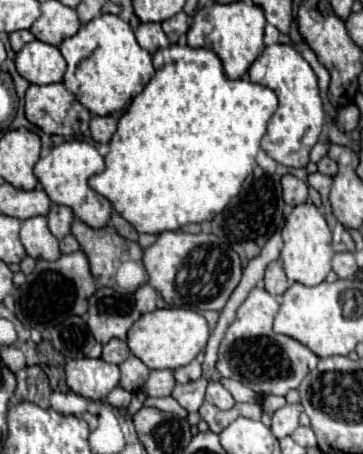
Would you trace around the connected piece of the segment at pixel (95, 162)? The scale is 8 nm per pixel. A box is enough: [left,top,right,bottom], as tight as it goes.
[35,141,113,229]

